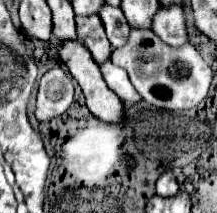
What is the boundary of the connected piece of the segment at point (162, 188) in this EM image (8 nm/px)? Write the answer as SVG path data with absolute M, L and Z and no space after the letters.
M165 171L159 179L157 179L157 195L161 197L171 197L179 191L179 185L177 185L177 179L173 175L173 171Z

